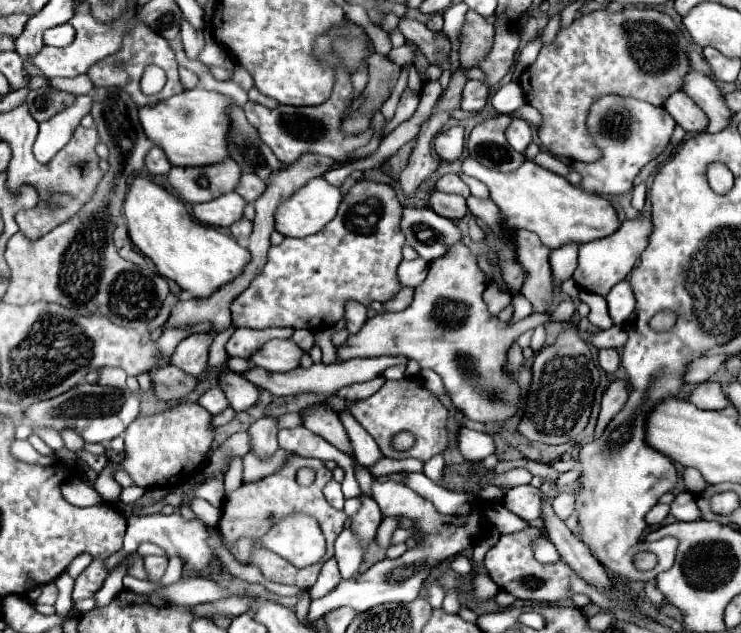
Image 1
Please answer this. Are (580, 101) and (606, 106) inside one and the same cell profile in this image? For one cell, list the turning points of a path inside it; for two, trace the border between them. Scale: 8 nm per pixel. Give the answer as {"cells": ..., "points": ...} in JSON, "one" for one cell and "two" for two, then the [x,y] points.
{"cells":"two","points":[[596,145],[589,137],[586,118],[591,105],[597,99],[600,99],[603,95],[617,94],[623,97],[634,97],[646,102]]}

